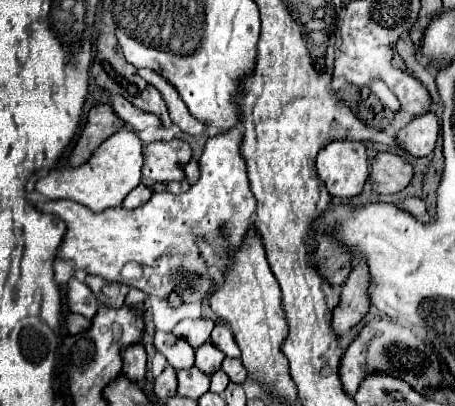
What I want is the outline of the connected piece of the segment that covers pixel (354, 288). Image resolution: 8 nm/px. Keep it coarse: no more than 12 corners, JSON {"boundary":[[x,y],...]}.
{"boundary":[[357,260],[341,286],[331,328],[351,330],[369,310],[369,274]]}

